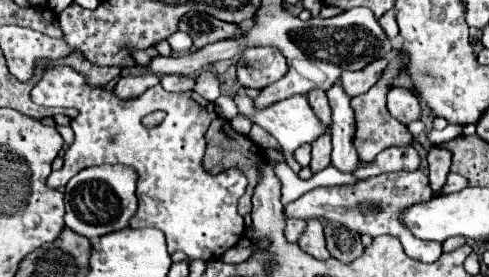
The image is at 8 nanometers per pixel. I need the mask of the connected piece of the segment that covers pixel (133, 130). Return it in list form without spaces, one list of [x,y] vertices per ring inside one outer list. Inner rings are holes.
[[[47,66],[47,68],[43,70],[41,80],[39,80],[39,82],[33,86],[33,90],[31,90],[31,100],[33,100],[35,104],[39,104],[39,106],[73,106],[73,108],[79,110],[79,116],[73,118],[71,124],[69,124],[69,126],[73,128],[73,132],[75,132],[75,142],[65,150],[65,164],[63,164],[63,168],[61,168],[59,172],[51,172],[51,176],[47,178],[47,186],[49,186],[49,188],[65,186],[65,184],[67,184],[79,170],[83,170],[83,168],[101,166],[101,164],[129,164],[129,166],[133,166],[133,168],[139,172],[139,182],[137,182],[139,208],[137,208],[133,220],[129,222],[129,226],[133,226],[133,228],[145,228],[145,226],[149,226],[149,228],[157,228],[157,230],[161,230],[161,232],[165,234],[165,240],[167,240],[167,252],[169,252],[169,254],[181,250],[181,252],[185,252],[185,254],[187,254],[189,258],[193,258],[193,260],[195,260],[195,258],[199,258],[199,260],[221,258],[229,248],[233,248],[235,244],[239,244],[239,240],[243,238],[243,232],[245,232],[245,224],[243,224],[243,216],[237,212],[237,200],[241,198],[241,194],[245,194],[247,178],[245,178],[239,170],[225,170],[225,172],[221,172],[221,174],[217,174],[217,176],[209,176],[209,172],[203,170],[203,166],[201,166],[201,158],[203,158],[203,154],[205,154],[205,152],[203,152],[203,150],[205,150],[205,132],[207,132],[209,124],[211,124],[213,112],[207,108],[207,102],[205,102],[205,100],[201,100],[201,98],[195,96],[195,92],[173,94],[173,92],[163,90],[161,86],[155,86],[155,88],[151,88],[149,92],[137,96],[137,98],[131,98],[131,100],[117,100],[117,96],[115,96],[113,90],[107,90],[105,86],[91,86],[91,84],[87,82],[87,78],[85,78],[81,72],[75,72],[71,66]],[[149,110],[165,110],[165,112],[167,112],[167,118],[163,120],[161,126],[157,126],[157,128],[145,128],[145,126],[141,124],[141,118],[143,118],[145,114],[149,114]]]

